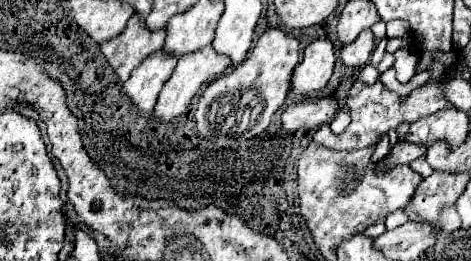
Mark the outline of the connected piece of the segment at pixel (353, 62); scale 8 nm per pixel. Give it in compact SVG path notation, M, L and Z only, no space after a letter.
M364 29L356 41L342 47L340 51L342 63L348 67L364 67L370 61L372 49L374 49L374 35L370 29Z

